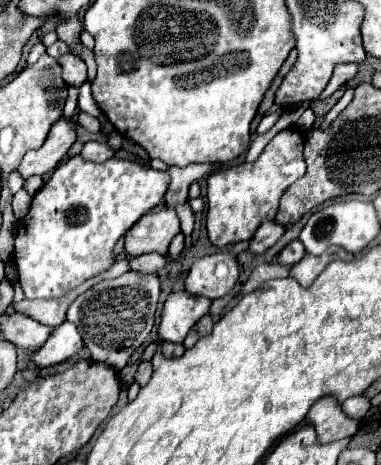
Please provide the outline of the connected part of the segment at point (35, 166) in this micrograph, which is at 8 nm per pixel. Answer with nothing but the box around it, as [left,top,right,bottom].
[18,118,76,178]

